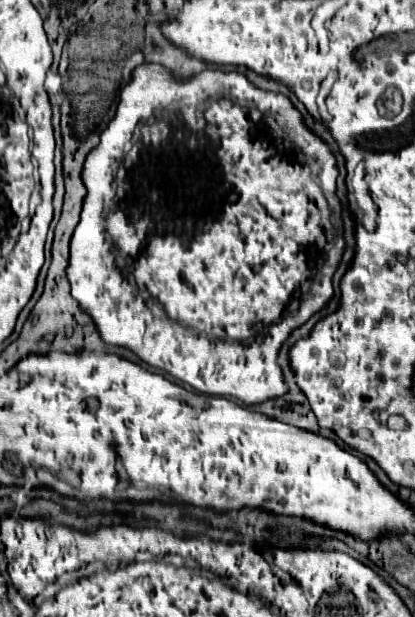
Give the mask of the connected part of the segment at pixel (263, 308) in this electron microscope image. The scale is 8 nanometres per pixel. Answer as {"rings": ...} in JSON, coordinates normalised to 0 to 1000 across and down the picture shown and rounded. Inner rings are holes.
{"rings":[[[361,102],[328,109],[328,115],[318,122],[318,135],[308,135],[308,141],[299,141],[299,147],[289,151],[280,190],[241,216],[246,229],[241,229],[236,241],[222,245],[202,264],[198,287],[202,287],[202,300],[212,303],[217,316],[212,316],[207,332],[198,339],[198,355],[183,368],[183,384],[173,384],[164,452],[169,452],[169,465],[173,465],[173,481],[227,517],[227,524],[231,524],[231,530],[255,556],[299,559],[299,562],[318,566],[347,588],[357,588],[376,598],[405,601],[414,611],[463,624],[482,637],[549,640],[549,643],[569,643],[569,647],[588,650],[593,656],[607,656],[607,653],[631,653],[641,647],[675,643],[689,637],[689,621],[684,621],[680,601],[670,595],[675,559],[689,553],[689,546],[699,543],[699,536],[708,530],[737,524],[800,481],[795,449],[805,446],[805,439],[822,423],[831,392],[827,382],[817,381],[800,400],[800,394],[786,387],[786,374],[795,368],[795,340],[802,342],[800,360],[805,360],[807,345],[824,344],[824,332],[810,316],[810,290],[817,277],[805,250],[781,229],[771,229],[761,219],[752,219],[733,206],[728,186],[704,173],[704,167],[684,154],[622,147],[602,138],[588,141],[588,135],[578,141],[573,135],[559,135],[559,131],[569,131],[569,125],[588,125],[588,122],[573,122],[569,117],[542,118],[525,115],[525,112],[499,112],[484,120],[427,131],[410,125],[410,115],[395,115],[395,109],[366,109]],[[328,209],[337,212],[337,248],[328,251],[323,264],[299,267],[304,235],[318,232]],[[752,280],[761,282],[766,297],[752,290]],[[280,342],[294,345],[294,361],[284,361],[284,365],[270,361],[265,365],[270,371],[260,371],[260,365],[255,365],[260,345],[280,345]],[[352,348],[357,348],[352,368],[342,368],[347,378],[337,378],[333,371],[337,371],[337,361]],[[337,387],[352,387],[352,397],[337,397]],[[284,407],[294,407],[308,417],[313,433],[318,433],[318,446],[328,452],[323,459],[313,459],[294,446],[294,439],[280,426]]]}

